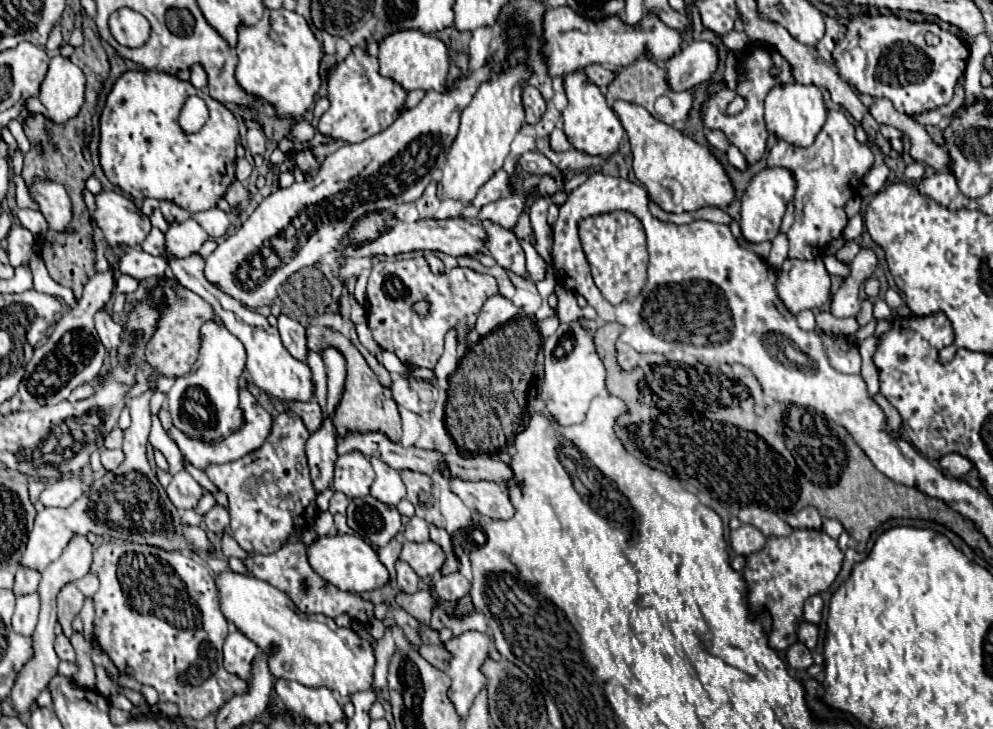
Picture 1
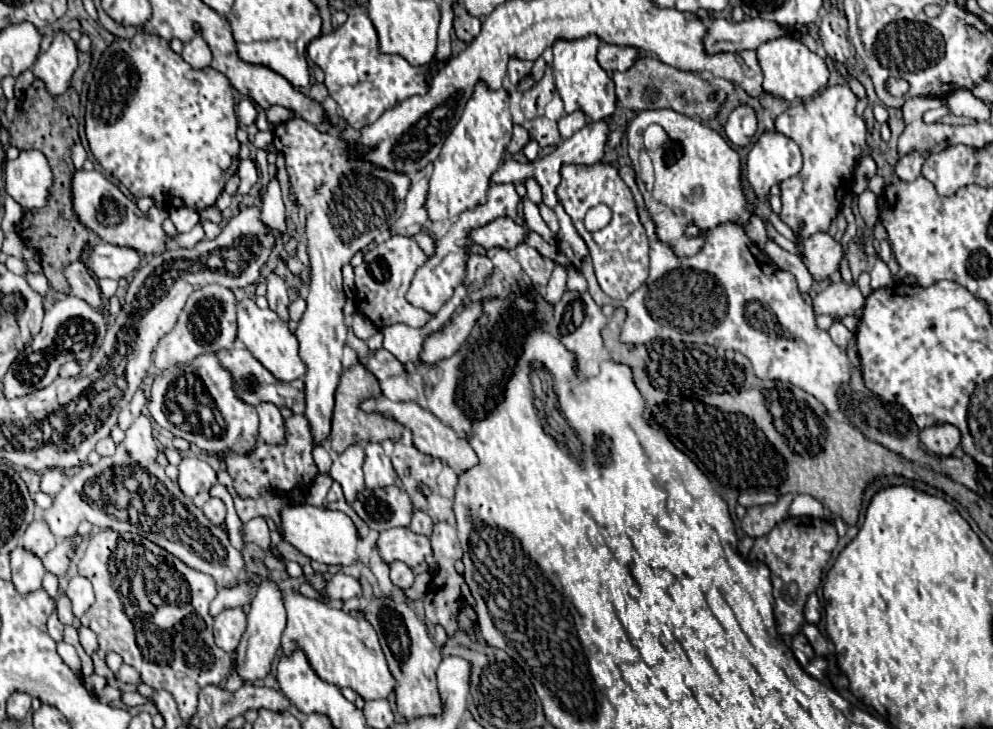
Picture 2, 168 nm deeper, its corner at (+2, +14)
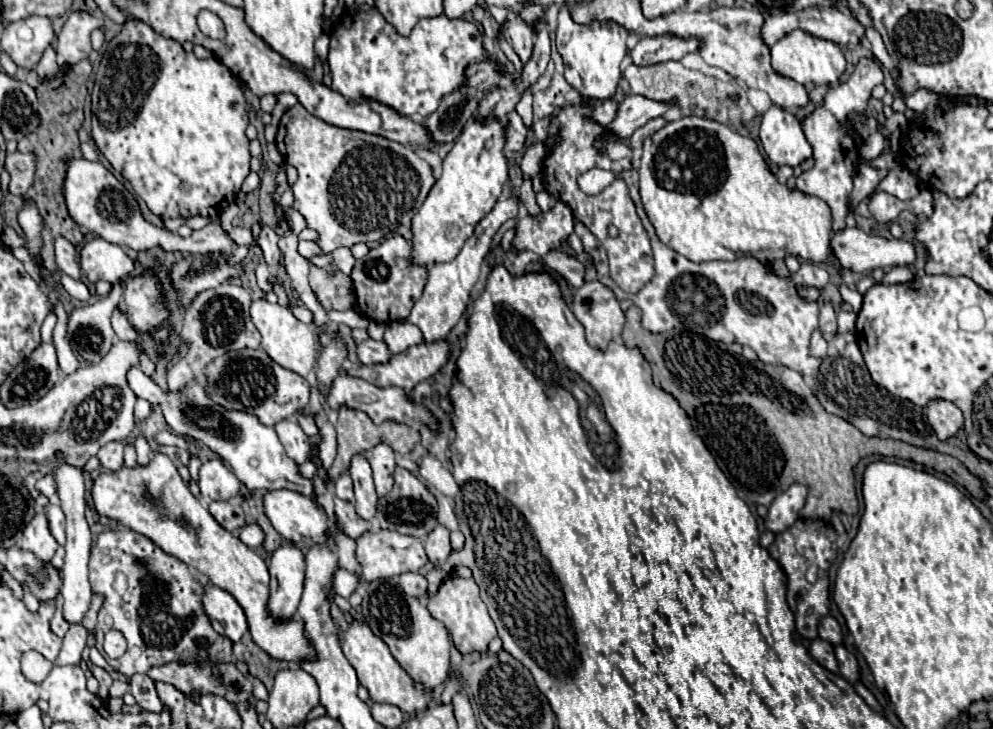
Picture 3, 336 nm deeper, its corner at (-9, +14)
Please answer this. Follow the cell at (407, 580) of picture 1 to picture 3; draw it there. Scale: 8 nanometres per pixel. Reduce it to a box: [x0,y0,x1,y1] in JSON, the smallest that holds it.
[400,572,428,600]

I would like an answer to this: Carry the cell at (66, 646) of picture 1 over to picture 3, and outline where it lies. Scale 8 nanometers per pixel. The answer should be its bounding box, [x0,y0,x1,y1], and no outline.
[50,606,70,638]

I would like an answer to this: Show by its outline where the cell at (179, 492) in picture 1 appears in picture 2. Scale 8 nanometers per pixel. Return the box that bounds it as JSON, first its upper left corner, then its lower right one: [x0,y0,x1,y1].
[179,456,215,498]

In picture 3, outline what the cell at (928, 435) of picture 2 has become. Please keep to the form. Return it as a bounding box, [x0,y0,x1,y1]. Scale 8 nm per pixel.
[924,398,964,440]

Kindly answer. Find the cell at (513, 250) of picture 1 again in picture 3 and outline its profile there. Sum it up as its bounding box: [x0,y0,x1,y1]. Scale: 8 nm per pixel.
[542,250,584,288]

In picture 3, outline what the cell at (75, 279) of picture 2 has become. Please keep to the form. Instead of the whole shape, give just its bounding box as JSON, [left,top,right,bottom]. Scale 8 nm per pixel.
[54,236,82,280]

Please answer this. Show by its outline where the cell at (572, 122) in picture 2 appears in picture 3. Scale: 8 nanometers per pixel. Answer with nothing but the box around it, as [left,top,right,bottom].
[592,98,618,126]

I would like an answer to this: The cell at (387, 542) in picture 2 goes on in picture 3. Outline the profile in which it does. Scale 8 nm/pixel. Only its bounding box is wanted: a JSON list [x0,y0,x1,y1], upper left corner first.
[356,530,428,582]

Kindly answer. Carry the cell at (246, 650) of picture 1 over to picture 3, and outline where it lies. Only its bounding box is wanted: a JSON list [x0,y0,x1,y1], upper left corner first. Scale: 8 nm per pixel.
[202,584,248,642]

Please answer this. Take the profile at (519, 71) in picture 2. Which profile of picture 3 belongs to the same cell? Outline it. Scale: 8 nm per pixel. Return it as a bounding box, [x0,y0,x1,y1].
[504,10,534,62]

